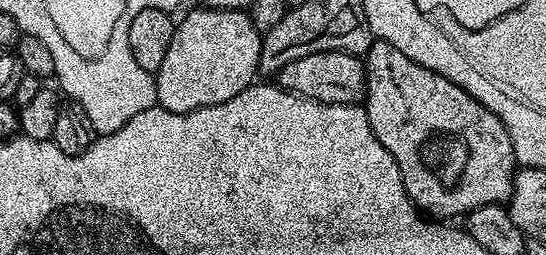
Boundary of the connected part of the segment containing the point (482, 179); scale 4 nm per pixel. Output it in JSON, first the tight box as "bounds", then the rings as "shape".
{"bounds":[364,40,516,218],"shape":[[[375,40],[370,45],[370,49],[367,50],[364,57],[364,63],[366,65],[364,107],[368,114],[368,122],[372,126],[376,138],[380,138],[384,150],[388,150],[388,154],[392,154],[396,166],[400,166],[400,178],[404,182],[404,190],[418,209],[430,218],[450,218],[446,216],[459,215],[458,217],[461,217],[463,214],[476,210],[480,206],[488,206],[489,204],[505,205],[509,201],[514,189],[514,174],[516,171],[512,138],[508,138],[508,130],[504,126],[504,122],[496,114],[492,114],[492,110],[488,110],[483,104],[476,102],[476,98],[472,98],[463,88],[456,86],[456,82],[452,82],[416,62],[412,62],[407,56],[400,54],[400,50],[396,50],[396,46],[392,46],[383,40]]]}

